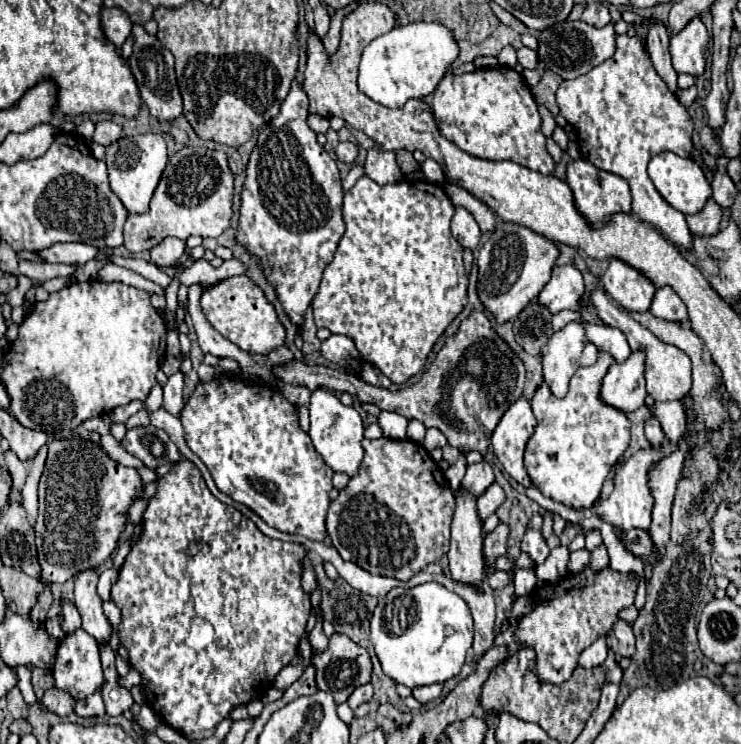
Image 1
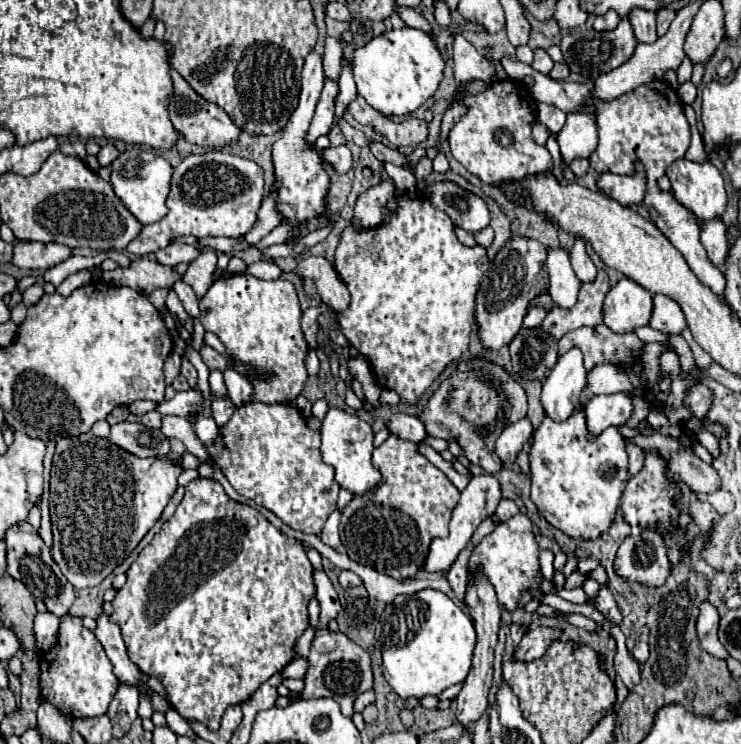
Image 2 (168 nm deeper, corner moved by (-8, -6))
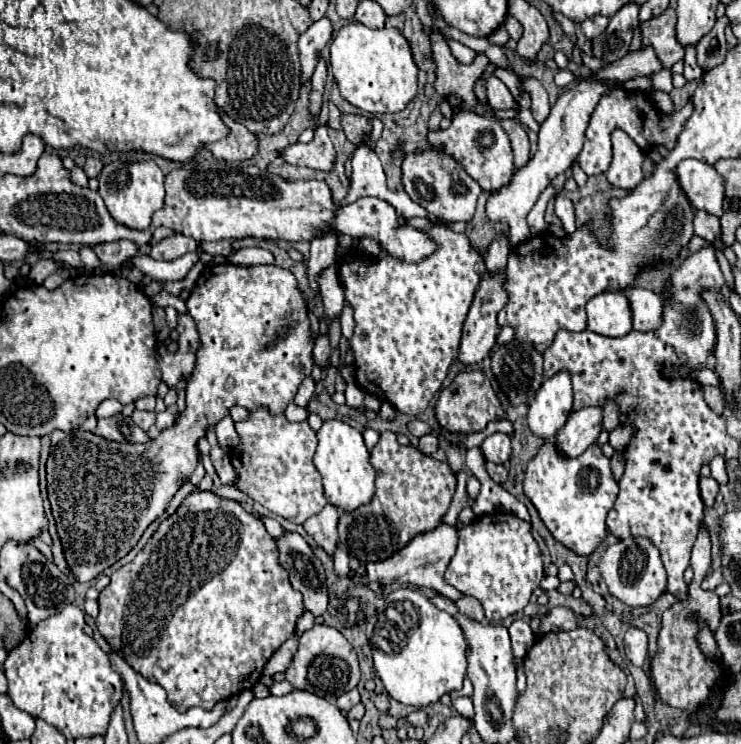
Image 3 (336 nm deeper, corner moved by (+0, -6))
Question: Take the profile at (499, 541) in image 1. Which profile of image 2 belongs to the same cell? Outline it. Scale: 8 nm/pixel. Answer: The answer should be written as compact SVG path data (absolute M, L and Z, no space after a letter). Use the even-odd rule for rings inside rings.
M519 513L509 521L497 523L497 527L485 535L469 557L469 573L481 571L493 585L499 605L507 611L517 611L521 595L529 589L541 587L541 567L539 567L539 545L533 535L533 523L527 515Z

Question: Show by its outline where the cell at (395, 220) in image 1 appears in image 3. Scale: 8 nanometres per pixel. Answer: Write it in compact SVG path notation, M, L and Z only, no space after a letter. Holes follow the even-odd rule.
M431 225L427 229L427 235L431 235L431 239L435 239L435 243L439 243L439 247L423 261L419 263L403 263L401 259L395 259L391 255L387 257L371 257L371 255L365 255L365 253L349 253L341 263L339 263L339 279L343 283L343 289L345 289L345 303L353 307L355 311L355 333L353 333L353 339L351 339L351 349L353 349L353 355L355 355L355 379L357 379L357 385L365 391L365 393L371 393L375 397L379 397L381 401L389 401L397 411L405 413L405 415L411 415L411 417L417 417L431 401L431 397L439 391L447 371L449 371L449 365L453 363L453 359L457 357L459 353L459 339L461 339L461 327L463 327L463 321L467 317L467 311L469 311L469 305L473 301L473 293L479 285L479 279L481 275L485 273L485 265L483 265L483 257L473 249L471 241L467 239L467 235L463 233L455 233L451 231L449 227L439 227L439 225Z

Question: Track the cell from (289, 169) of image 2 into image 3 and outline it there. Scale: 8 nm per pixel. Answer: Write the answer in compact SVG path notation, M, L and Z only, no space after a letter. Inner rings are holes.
M327 17L315 21L301 37L299 37L299 59L301 59L301 83L307 83L315 71L321 49L331 39L331 23Z

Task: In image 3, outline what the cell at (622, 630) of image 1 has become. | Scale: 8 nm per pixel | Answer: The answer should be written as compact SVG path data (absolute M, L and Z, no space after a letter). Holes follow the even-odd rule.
M631 627L627 631L627 635L625 635L625 655L637 667L643 667L647 663L647 635L641 629Z

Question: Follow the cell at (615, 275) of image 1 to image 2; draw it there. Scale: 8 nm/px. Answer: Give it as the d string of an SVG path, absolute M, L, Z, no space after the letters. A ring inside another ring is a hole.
M621 279L605 297L603 323L615 333L631 333L637 327L649 325L651 293L631 279Z

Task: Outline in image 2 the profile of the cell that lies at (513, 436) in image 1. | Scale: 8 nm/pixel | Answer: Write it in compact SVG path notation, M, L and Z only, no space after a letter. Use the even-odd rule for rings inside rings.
M527 417L519 419L517 423L511 423L509 427L505 427L503 433L497 439L499 459L505 465L513 463L517 459L517 453L523 449L523 445L529 443L531 435L533 435L533 427L531 427L531 421Z

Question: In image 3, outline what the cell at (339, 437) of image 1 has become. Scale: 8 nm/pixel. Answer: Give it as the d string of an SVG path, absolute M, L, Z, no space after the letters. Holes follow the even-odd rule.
M329 419L317 431L317 439L319 445L313 463L323 477L323 489L329 503L333 503L337 509L343 511L353 511L359 505L369 503L371 497L375 495L375 469L369 463L369 451L365 447L361 431L347 425L345 421Z

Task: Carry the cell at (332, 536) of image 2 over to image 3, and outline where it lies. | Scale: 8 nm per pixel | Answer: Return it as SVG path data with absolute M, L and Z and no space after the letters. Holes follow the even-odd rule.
M337 545L335 553L333 553L333 561L335 561L335 571L337 577L345 577L349 573L349 555Z

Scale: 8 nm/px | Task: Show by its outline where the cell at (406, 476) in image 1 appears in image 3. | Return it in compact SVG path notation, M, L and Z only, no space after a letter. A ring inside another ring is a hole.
M393 431L381 433L379 443L371 451L371 465L377 469L377 479L375 479L377 491L373 499L367 505L357 507L355 511L343 511L337 527L341 547L361 563L375 563L379 559L389 559L391 555L395 555L395 551L401 551L419 533L433 531L441 523L455 495L455 473L451 471L451 467L429 455L419 453L415 447L399 445L397 435Z

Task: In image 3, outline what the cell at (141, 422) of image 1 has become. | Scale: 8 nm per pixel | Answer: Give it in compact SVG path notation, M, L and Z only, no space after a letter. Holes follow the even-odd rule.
M133 411L133 421L143 429L143 431L149 431L149 427L155 423L155 413L151 413L151 411Z

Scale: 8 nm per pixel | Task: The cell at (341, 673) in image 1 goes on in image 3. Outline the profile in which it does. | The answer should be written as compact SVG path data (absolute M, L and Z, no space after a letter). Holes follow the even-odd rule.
M315 625L313 629L301 635L299 649L293 657L293 663L287 667L285 677L295 689L311 691L335 703L339 695L351 691L359 683L361 671L359 671L359 661L353 645L337 629L327 625Z

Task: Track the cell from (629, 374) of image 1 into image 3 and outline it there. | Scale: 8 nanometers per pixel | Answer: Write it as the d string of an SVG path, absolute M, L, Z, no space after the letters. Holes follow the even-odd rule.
M583 407L573 411L565 423L565 427L557 435L559 449L569 455L581 455L591 443L597 441L603 429L603 409L601 407Z

